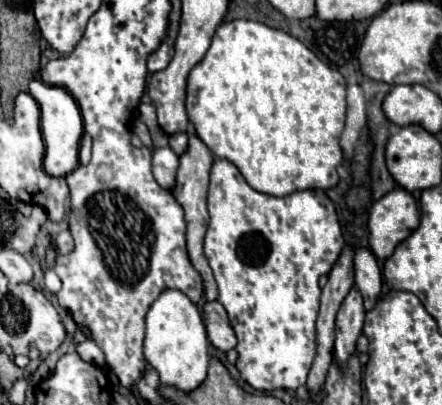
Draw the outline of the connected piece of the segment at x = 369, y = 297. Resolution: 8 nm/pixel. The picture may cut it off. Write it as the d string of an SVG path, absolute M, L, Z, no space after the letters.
M356 248L354 252L354 282L364 296L364 308L372 310L379 300L382 272L368 248Z

